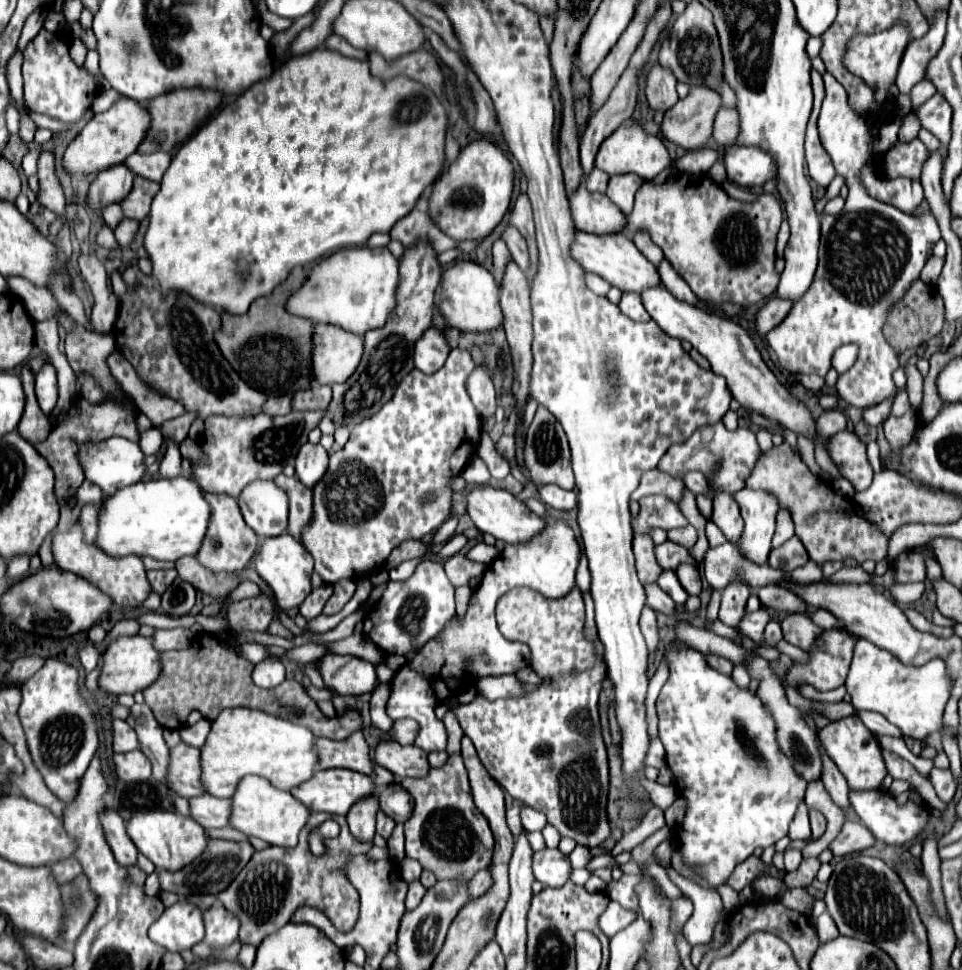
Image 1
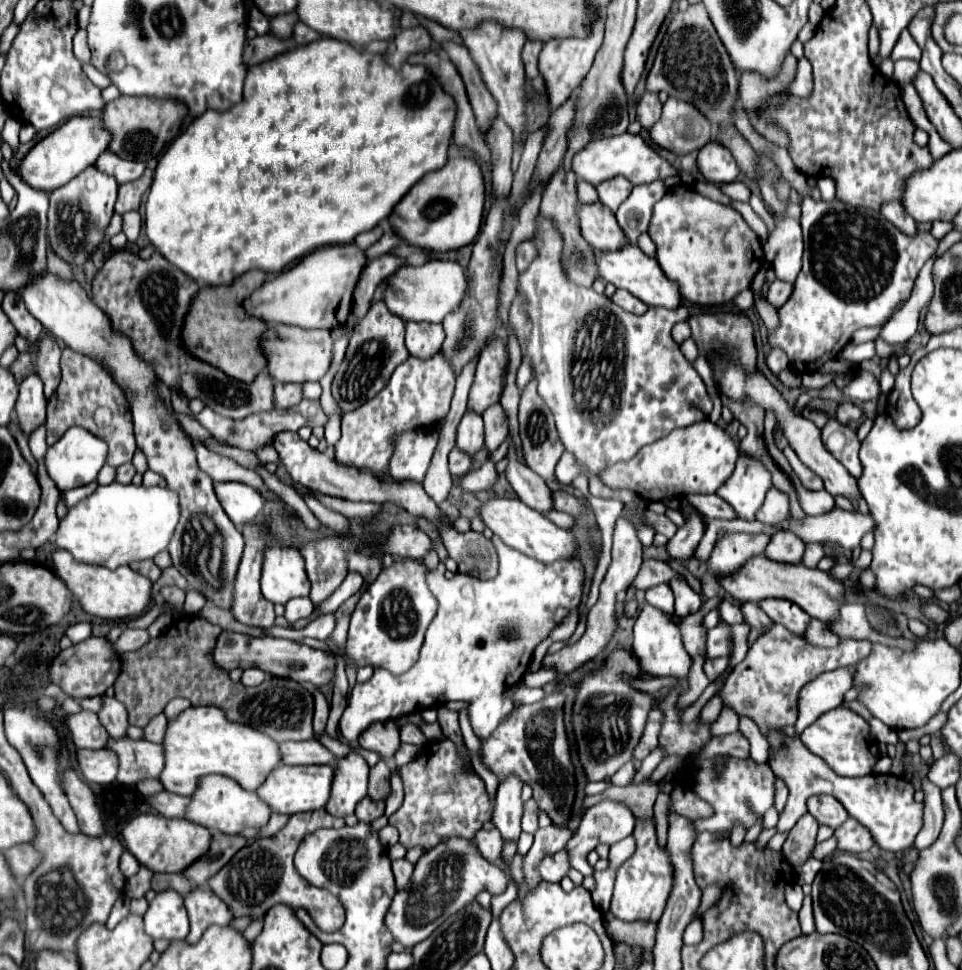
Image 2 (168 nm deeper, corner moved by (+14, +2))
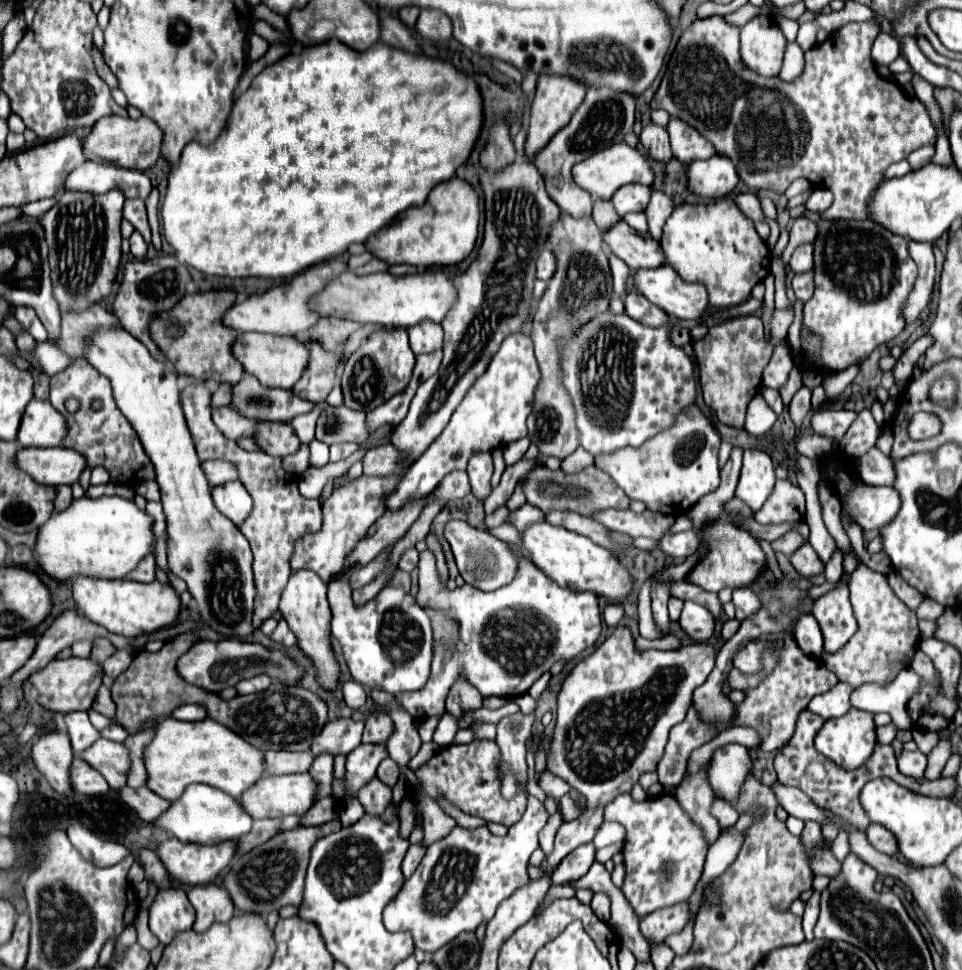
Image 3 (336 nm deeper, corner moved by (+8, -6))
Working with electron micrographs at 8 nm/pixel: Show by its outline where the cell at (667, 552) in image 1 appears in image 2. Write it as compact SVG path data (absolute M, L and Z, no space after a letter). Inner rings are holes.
M681 500L679 508L687 508L689 512L689 524L683 524L677 534L669 540L667 550L671 558L691 558L703 532L705 532L705 516L701 512L697 512L693 508L693 504L689 504L687 500Z

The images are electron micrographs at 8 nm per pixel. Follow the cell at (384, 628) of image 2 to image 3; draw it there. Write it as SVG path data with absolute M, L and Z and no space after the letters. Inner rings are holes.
M331 580L329 582L329 606L333 612L331 620L331 634L335 640L339 640L343 648L345 662L349 666L349 672L355 682L359 682L365 690L385 690L389 694L407 692L407 690L419 690L425 686L429 678L429 666L431 666L431 618L427 612L415 602L415 596L399 586L387 586L369 600L365 606L353 606L351 600L351 588L343 580Z

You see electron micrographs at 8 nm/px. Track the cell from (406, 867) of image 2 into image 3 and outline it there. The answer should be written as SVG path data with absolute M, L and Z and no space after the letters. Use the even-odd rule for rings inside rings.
M421 844L409 846L409 850L407 850L407 854L405 854L405 860L403 860L403 864L401 864L401 872L403 872L405 878L409 878L409 876L415 872L415 868L419 866L423 854L425 854L425 848L423 848Z

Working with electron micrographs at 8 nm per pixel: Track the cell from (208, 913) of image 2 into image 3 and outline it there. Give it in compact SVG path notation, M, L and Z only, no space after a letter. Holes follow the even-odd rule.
M215 884L193 886L193 888L189 888L187 896L197 912L197 920L193 924L195 932L205 932L215 922L225 924L235 914L235 908L231 904L231 898L227 896L227 890L223 890Z

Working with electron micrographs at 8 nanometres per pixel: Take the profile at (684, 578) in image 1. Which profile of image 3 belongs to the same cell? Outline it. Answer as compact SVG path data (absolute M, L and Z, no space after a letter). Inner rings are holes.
M685 602L679 624L687 632L689 638L693 638L697 642L707 642L713 634L715 620L713 620L711 612L707 612L707 608L703 608L701 604Z

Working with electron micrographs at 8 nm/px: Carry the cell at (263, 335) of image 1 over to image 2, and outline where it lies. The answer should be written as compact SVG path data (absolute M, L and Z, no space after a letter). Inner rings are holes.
M249 270L243 276L237 276L229 286L215 286L215 288L201 288L195 298L191 300L191 308L185 316L181 338L189 354L199 358L201 362L213 364L227 376L241 380L241 382L253 382L253 378L267 368L267 360L263 360L259 352L259 336L265 332L265 324L253 316L249 316L241 308L241 300L245 300L255 286L261 286L265 280L265 272L261 270Z

